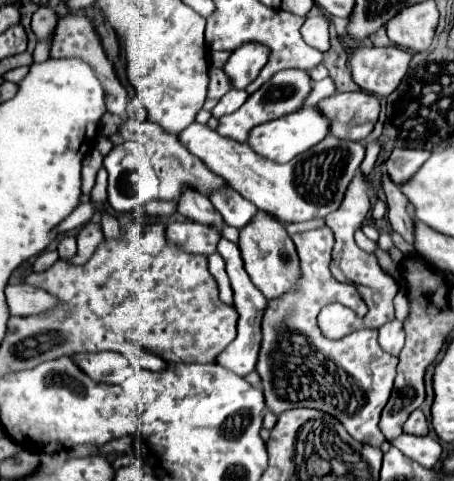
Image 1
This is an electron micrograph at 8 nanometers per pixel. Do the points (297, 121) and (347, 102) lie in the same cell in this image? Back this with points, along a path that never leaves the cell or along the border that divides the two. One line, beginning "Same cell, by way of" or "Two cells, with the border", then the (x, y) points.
Two cells, with the border (317, 106), (331, 120), (330, 134)

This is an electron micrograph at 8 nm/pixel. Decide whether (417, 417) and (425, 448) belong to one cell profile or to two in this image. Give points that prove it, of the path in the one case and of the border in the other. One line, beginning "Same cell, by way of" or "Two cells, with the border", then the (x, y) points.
Two cells, with the border (403, 433), (418, 436), (427, 436), (429, 434)

